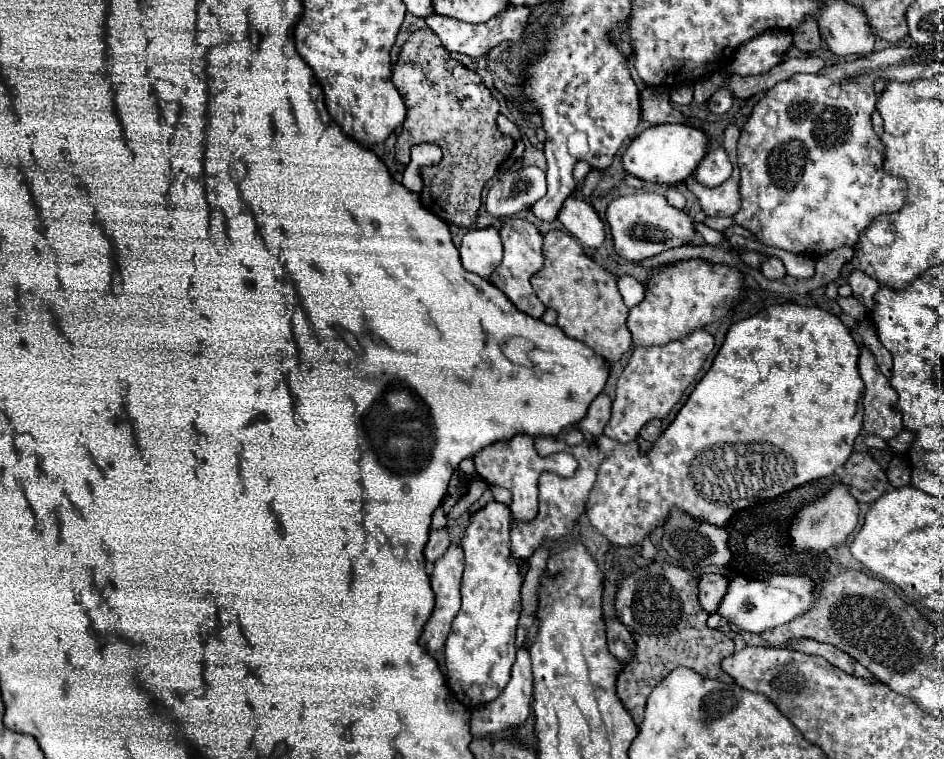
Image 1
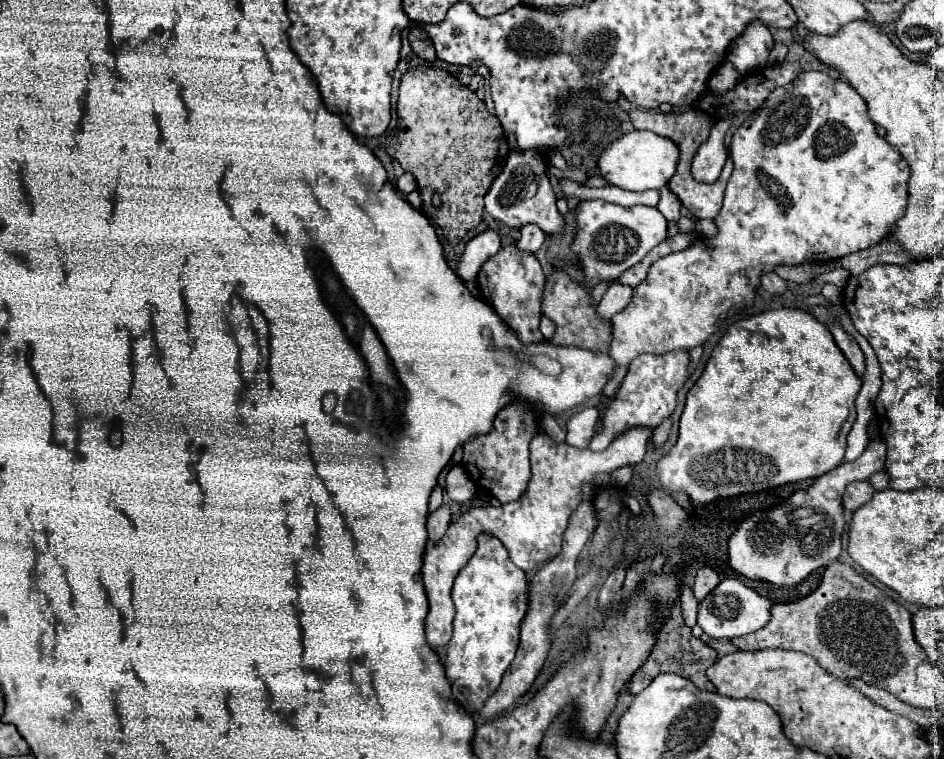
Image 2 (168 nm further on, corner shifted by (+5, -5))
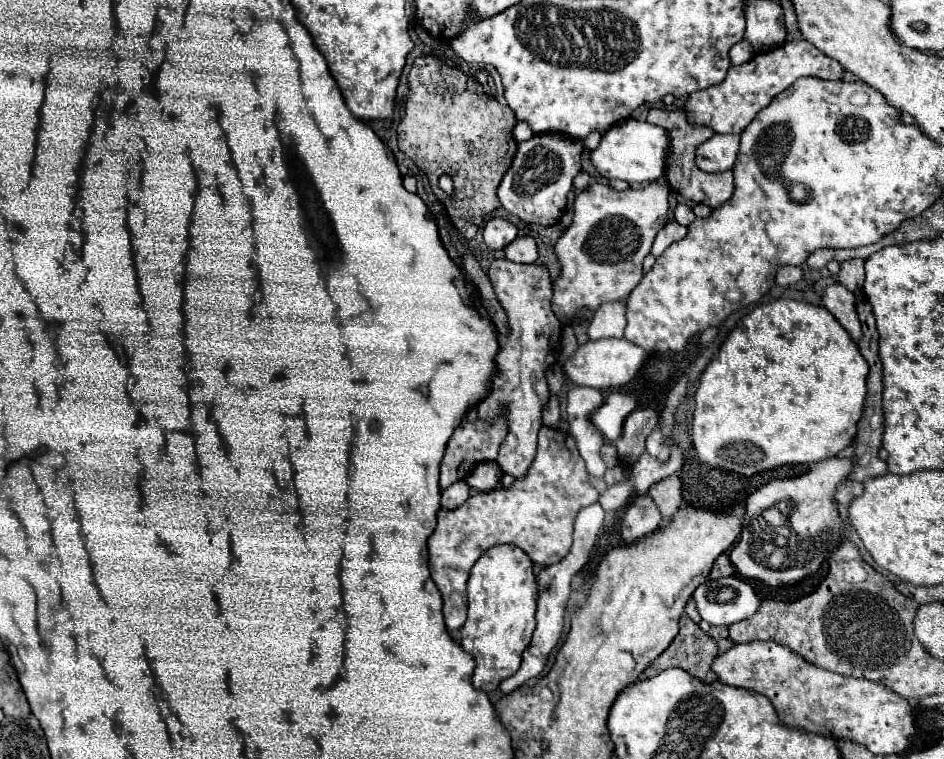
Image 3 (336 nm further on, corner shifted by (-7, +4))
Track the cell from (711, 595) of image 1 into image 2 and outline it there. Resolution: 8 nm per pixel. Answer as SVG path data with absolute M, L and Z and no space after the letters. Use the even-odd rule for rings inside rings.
M702 566L702 568L696 572L696 582L694 582L694 586L692 586L696 600L702 602L718 584L720 584L718 574L716 574L712 568Z

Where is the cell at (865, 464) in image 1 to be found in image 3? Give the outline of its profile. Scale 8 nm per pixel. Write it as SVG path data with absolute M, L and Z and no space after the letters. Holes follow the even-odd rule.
M844 481L838 489L836 489L836 495L834 495L834 499L838 501L838 503L842 503L842 505L850 505L850 501L854 499L854 497L858 497L862 493L862 483L854 483L854 481Z

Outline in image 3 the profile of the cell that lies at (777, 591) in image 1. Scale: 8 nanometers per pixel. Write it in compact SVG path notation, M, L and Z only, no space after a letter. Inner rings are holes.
M736 575L708 579L692 595L698 615L710 625L732 625L752 617L760 605L754 589Z

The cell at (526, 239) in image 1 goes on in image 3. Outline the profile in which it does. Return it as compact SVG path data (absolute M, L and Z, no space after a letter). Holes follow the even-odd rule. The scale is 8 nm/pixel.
M496 259L490 263L488 267L488 279L494 287L496 299L500 301L506 317L508 317L508 329L510 333L506 335L506 341L502 341L502 335L498 333L498 353L494 357L494 375L490 379L490 393L488 397L484 397L478 403L478 417L480 419L492 419L494 415L498 415L502 411L500 405L508 405L508 419L510 419L510 431L504 439L504 443L500 445L500 453L498 453L498 465L502 467L504 473L520 477L528 471L528 465L534 459L536 453L536 435L542 427L542 407L548 401L550 389L546 383L546 371L556 363L558 353L560 353L560 321L554 317L552 313L552 305L550 305L550 293L552 293L552 281L548 277L546 267L542 265L514 265L506 259Z

